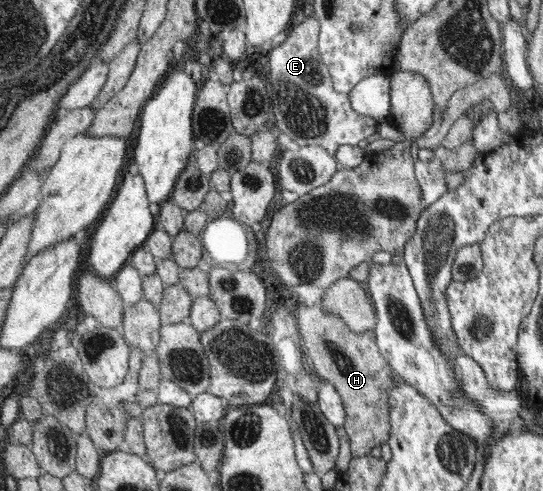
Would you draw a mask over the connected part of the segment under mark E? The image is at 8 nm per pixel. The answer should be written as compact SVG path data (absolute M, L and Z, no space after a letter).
M309 17L291 29L285 45L267 53L270 67L268 89L277 129L292 137L300 146L319 146L335 157L339 145L358 146L359 141L367 141L376 132L378 122L357 113L348 94L335 91L331 74L317 49L319 31L319 21Z

